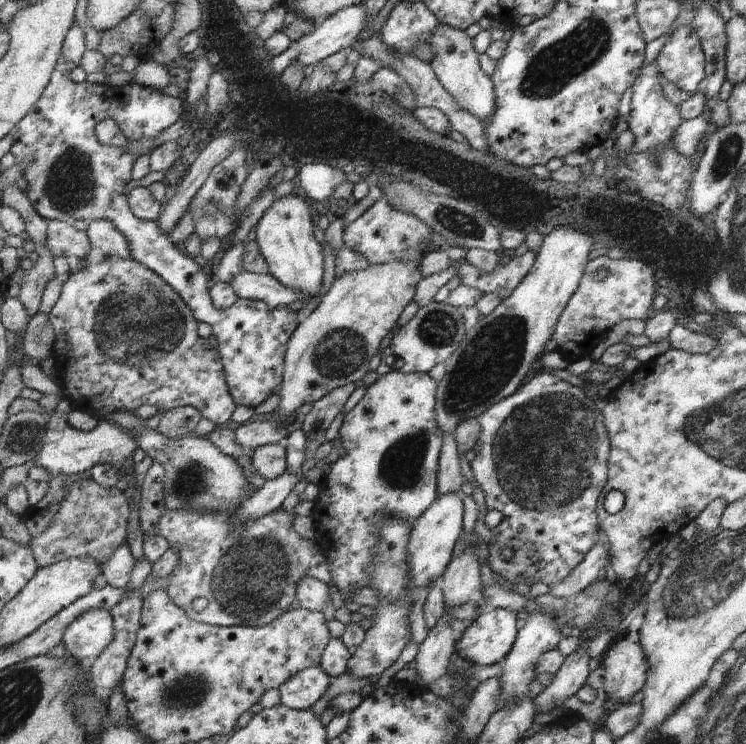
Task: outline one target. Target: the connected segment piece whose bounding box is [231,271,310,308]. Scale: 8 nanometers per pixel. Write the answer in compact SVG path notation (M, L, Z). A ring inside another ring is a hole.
M243 271L232 280L231 285L239 298L267 301L271 308L291 304L295 300L303 300L308 303L310 299L297 289L285 286L271 273L260 275L251 271Z

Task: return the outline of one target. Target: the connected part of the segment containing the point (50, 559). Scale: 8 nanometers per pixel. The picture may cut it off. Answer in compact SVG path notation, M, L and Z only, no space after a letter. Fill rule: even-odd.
M91 478L74 483L68 489L55 522L30 544L38 568L89 554L101 564L107 562L125 542L130 514L128 496L119 487L108 489Z

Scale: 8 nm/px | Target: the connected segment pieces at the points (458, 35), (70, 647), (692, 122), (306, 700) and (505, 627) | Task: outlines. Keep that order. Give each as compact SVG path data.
M440 22L432 32L428 43L435 49L435 56L430 62L431 66L455 100L477 116L481 122L492 118L497 111L496 91L492 78L483 72L483 68L479 64L479 54L474 47L473 39L469 38L463 30Z
M88 610L81 613L67 628L63 647L81 663L101 656L115 638L115 623L110 611Z
M707 113L682 121L673 132L674 150L689 159L691 155L696 154L697 145L704 135L708 135L709 131L710 120Z
M321 665L309 667L285 681L278 690L281 702L292 709L306 711L319 702L331 686L331 677Z
M509 609L485 610L474 621L468 623L463 633L458 636L455 645L456 653L470 661L471 664L483 666L499 664L511 652L519 631L515 611Z

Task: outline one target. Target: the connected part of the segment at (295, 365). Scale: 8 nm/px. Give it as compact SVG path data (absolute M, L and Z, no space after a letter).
M417 256L411 261L370 265L367 270L349 272L333 281L317 308L297 327L289 341L284 381L279 392L280 403L275 410L277 419L285 422L284 415L295 412L299 406L307 402L317 402L337 387L359 382L367 376L371 360L377 356L377 352L381 353L403 310L416 297L418 284L424 277L419 272L420 259L421 256Z

